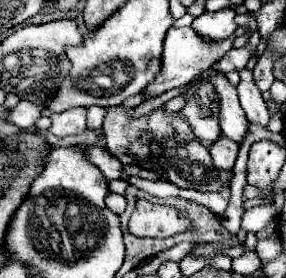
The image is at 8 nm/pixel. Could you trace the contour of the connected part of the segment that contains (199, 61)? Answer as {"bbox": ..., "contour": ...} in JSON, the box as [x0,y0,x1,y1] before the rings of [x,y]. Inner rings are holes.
{"bbox":[143,27,235,99],"contour":[[[171,27],[171,29],[167,31],[165,43],[163,43],[161,69],[159,69],[159,73],[155,75],[155,79],[145,87],[145,91],[143,91],[145,99],[153,99],[153,97],[159,97],[161,93],[167,93],[167,91],[171,91],[171,89],[183,87],[183,85],[189,83],[195,75],[199,75],[203,69],[209,69],[215,61],[219,61],[219,59],[233,47],[233,41],[235,41],[235,37],[229,37],[229,39],[225,39],[225,41],[211,43],[211,41],[199,37],[191,27],[181,27],[181,29]]]}

